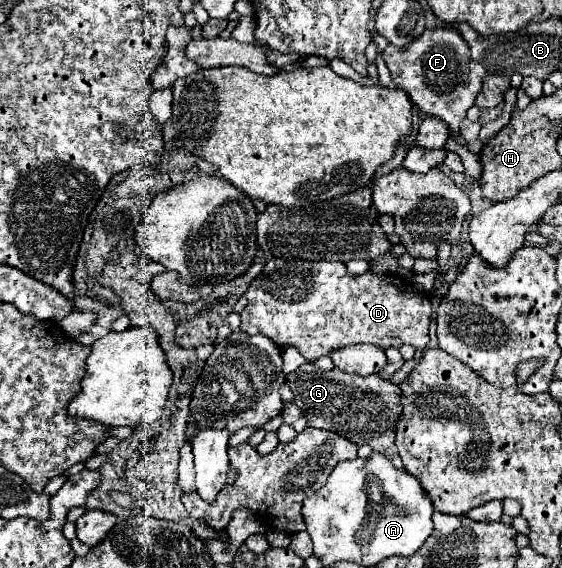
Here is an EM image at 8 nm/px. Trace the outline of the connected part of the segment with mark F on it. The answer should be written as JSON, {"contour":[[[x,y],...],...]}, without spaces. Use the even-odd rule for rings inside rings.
{"contour":[[[451,28],[425,30],[415,42],[403,48],[395,48],[389,44],[383,50],[383,60],[397,88],[409,92],[413,104],[421,112],[445,120],[453,130],[455,142],[459,142],[459,146],[467,146],[467,140],[459,132],[459,124],[461,120],[465,120],[467,110],[475,104],[485,70],[483,66],[471,62],[463,36],[459,36],[459,32]]]}

